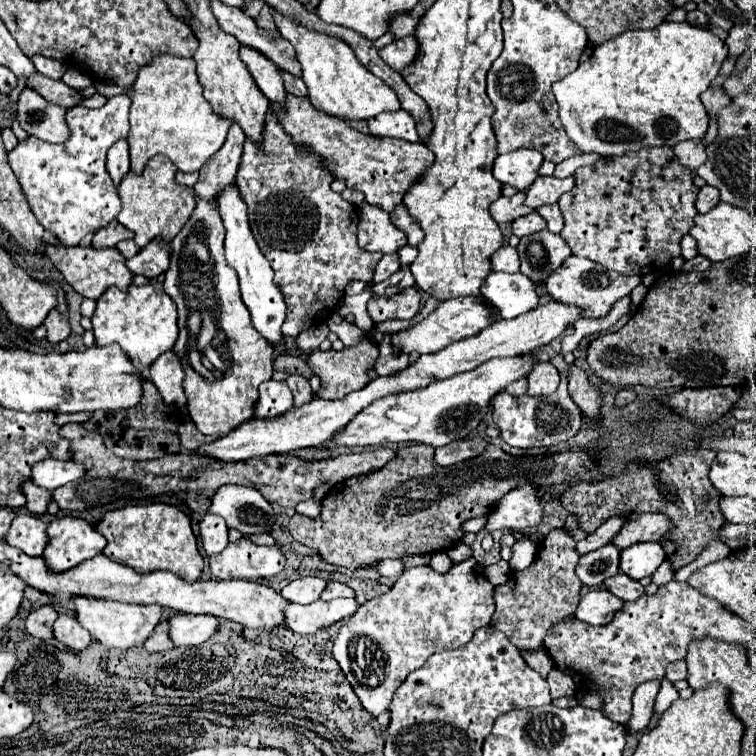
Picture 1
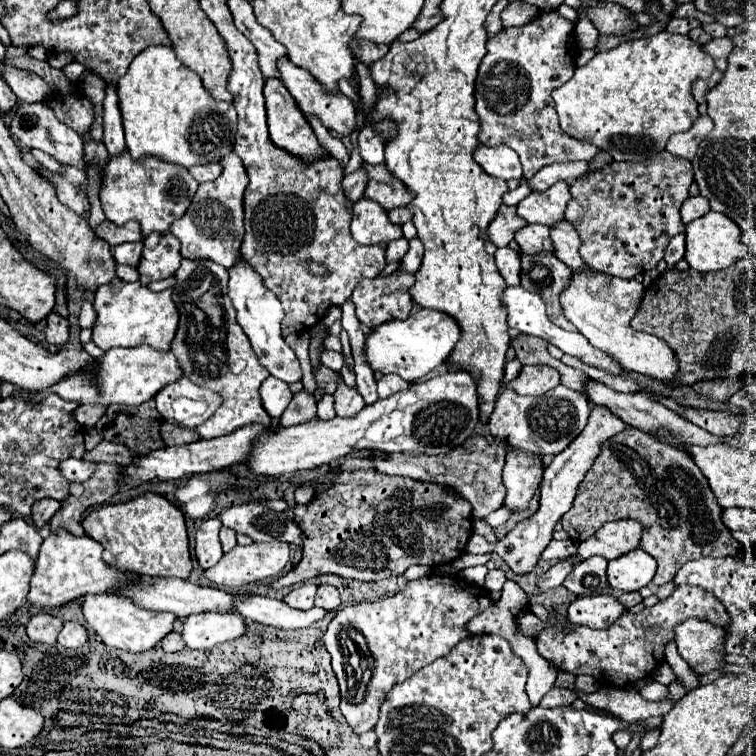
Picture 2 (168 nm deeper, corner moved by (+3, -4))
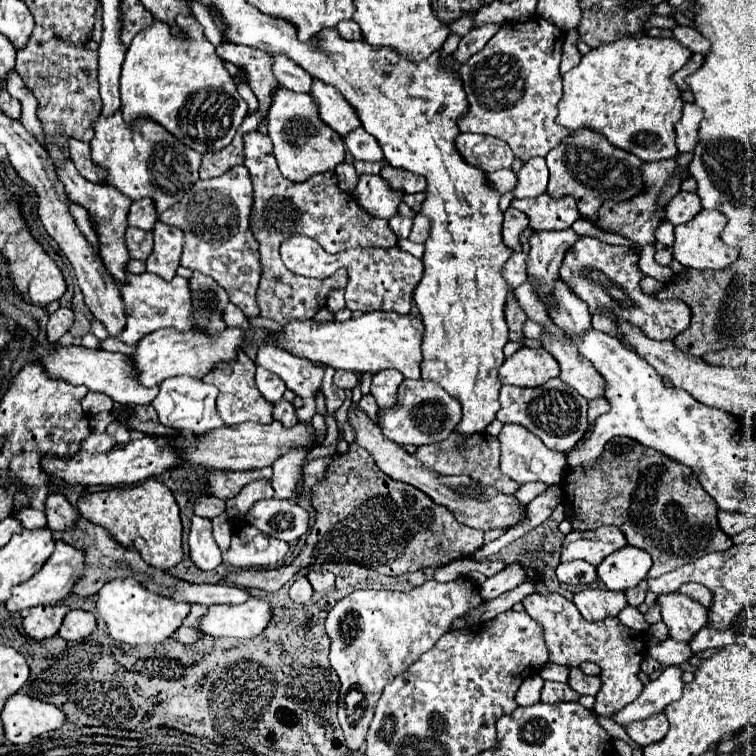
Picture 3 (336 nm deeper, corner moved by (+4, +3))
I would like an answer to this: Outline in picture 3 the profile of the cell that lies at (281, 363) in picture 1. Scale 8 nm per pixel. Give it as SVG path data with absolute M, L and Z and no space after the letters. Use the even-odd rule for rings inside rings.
M336 371L336 375L334 375L334 385L338 385L340 389L352 389L352 387L356 387L358 385L358 381L360 381L360 373L350 373L350 371Z

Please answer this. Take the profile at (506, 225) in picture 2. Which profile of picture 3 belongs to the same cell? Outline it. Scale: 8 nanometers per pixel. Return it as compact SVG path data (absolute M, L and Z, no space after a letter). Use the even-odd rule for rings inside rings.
M508 207L504 211L504 223L502 223L502 239L504 243L510 247L510 249L520 249L520 241L518 241L518 235L528 227L528 217L514 209L514 207Z

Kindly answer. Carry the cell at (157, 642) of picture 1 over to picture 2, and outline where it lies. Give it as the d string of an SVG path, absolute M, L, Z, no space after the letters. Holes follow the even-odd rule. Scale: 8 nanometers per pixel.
M171 632L171 634L167 634L161 640L161 648L167 650L167 652L179 652L179 650L185 648L185 642L183 642L183 638L181 638L179 632Z

